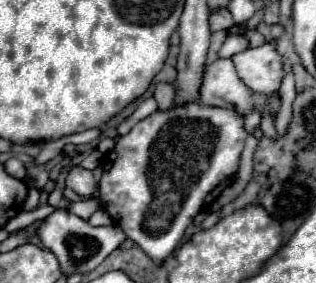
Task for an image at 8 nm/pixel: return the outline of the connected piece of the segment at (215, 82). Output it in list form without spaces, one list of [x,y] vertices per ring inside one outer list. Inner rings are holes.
[[[215,60],[205,68],[203,84],[201,84],[201,100],[209,106],[237,110],[237,114],[247,116],[253,110],[261,112],[261,116],[269,114],[277,118],[281,108],[281,98],[277,94],[257,94],[249,90],[237,78],[235,66],[231,60]]]

